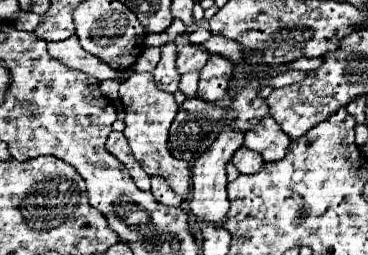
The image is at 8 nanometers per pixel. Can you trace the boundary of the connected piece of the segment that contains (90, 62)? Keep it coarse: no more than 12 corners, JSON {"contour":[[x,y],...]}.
{"contour":[[77,36],[49,42],[49,54],[99,82],[117,70],[85,52]]}

